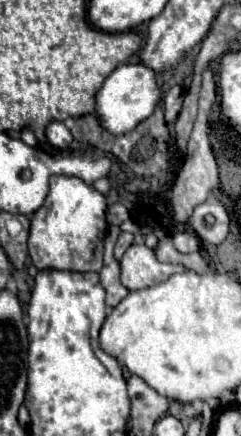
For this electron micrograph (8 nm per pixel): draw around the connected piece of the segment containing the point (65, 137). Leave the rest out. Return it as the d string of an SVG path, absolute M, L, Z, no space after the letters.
M52 122L48 128L46 128L46 138L52 146L56 148L68 148L72 144L72 134L70 130L62 124L62 122Z

